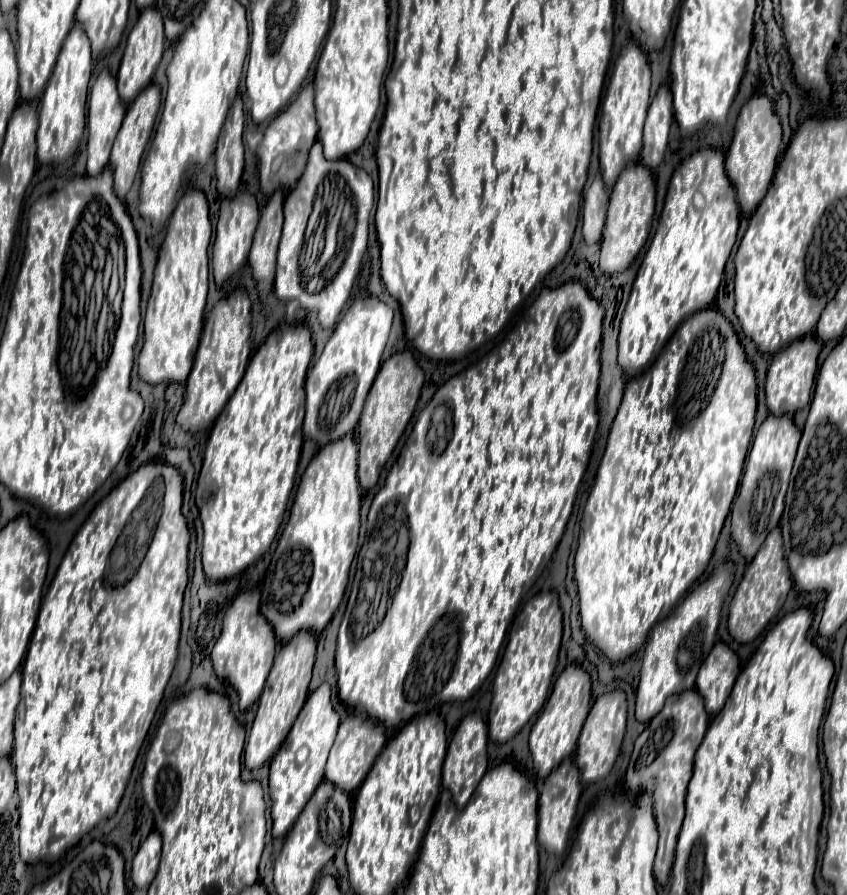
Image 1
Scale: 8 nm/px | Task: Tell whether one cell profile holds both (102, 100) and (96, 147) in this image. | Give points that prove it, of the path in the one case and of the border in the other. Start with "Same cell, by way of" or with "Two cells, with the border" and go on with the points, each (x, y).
Same cell, by way of (108, 102), (98, 134)

